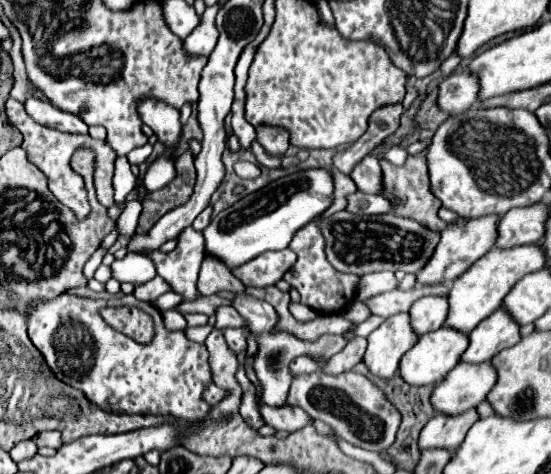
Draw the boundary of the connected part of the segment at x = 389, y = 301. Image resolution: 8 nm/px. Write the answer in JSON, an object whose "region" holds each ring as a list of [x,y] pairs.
{"region":[[[424,285],[421,287],[413,287],[406,291],[393,290],[376,295],[364,303],[368,306],[372,314],[388,318],[398,312],[408,312],[411,305],[417,299],[423,296],[448,296],[450,286],[448,285]]]}

